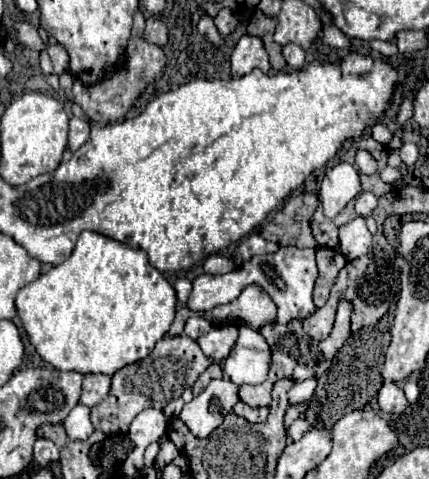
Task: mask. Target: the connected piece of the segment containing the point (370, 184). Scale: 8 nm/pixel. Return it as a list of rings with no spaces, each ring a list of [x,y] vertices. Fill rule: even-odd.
[[[372,174],[372,176],[362,176],[362,190],[364,192],[372,192],[376,196],[382,196],[382,194],[388,194],[392,190],[390,184],[382,182],[380,180],[380,174]]]

